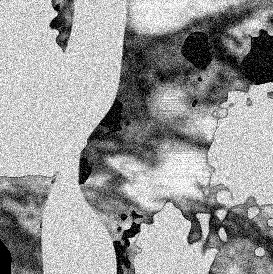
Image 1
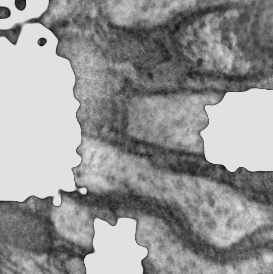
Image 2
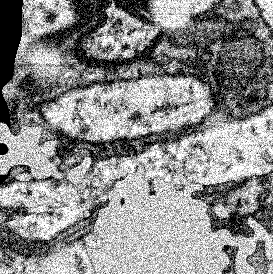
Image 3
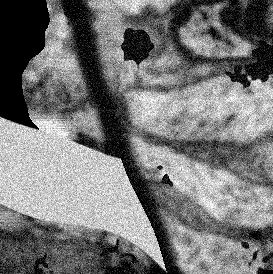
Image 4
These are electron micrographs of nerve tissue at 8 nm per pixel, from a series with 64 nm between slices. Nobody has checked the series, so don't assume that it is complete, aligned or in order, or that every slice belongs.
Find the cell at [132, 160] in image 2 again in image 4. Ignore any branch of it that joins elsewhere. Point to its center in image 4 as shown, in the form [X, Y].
[248, 206]

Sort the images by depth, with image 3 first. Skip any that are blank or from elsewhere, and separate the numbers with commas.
3, 4, 2, 1

